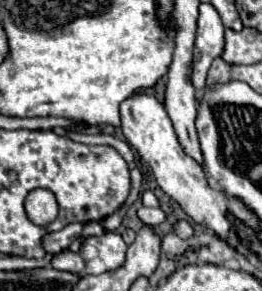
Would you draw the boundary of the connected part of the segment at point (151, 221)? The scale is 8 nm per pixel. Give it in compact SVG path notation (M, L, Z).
M139 207L137 209L137 217L145 223L145 225L155 225L161 223L165 219L165 213L161 209L151 209L151 207Z

